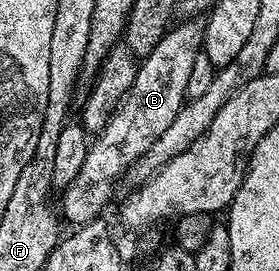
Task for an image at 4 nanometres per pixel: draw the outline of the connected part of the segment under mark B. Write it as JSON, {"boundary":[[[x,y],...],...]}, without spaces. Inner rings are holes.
{"boundary":[[[187,19],[184,25],[168,29],[161,43],[157,43],[151,54],[138,62],[133,87],[129,87],[125,99],[121,99],[113,119],[102,131],[94,134],[77,179],[61,193],[62,216],[67,216],[72,226],[87,225],[100,216],[99,212],[111,201],[115,184],[130,174],[138,160],[170,127],[173,119],[177,119],[177,111],[181,111],[187,101],[185,86],[189,84],[193,62],[203,51],[203,26],[202,20]]]}

